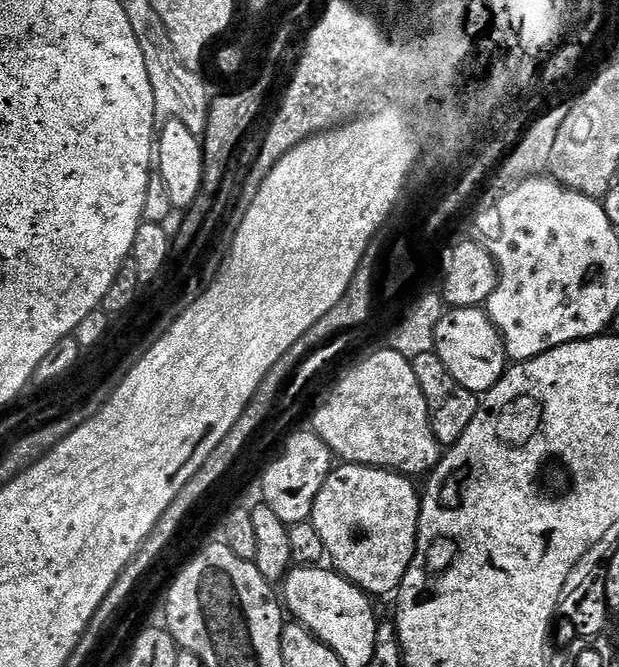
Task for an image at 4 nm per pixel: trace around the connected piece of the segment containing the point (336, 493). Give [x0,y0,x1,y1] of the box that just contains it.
[310,462,422,597]

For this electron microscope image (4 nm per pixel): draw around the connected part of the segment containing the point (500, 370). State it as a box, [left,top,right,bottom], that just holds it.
[434,307,510,394]

